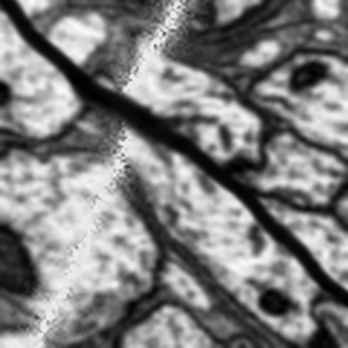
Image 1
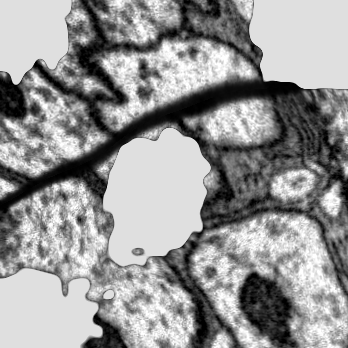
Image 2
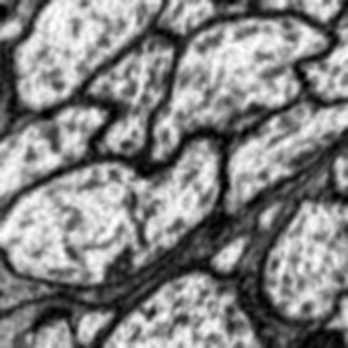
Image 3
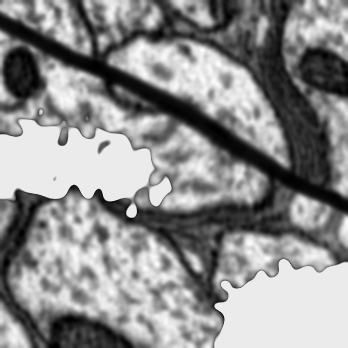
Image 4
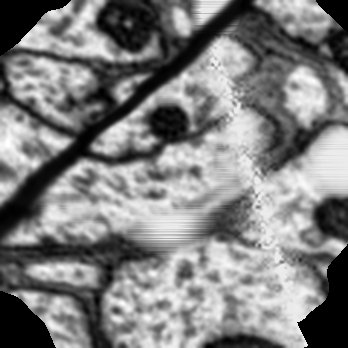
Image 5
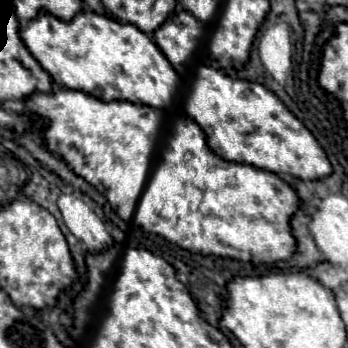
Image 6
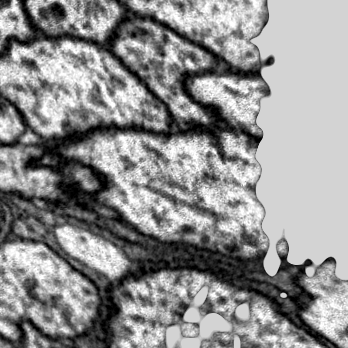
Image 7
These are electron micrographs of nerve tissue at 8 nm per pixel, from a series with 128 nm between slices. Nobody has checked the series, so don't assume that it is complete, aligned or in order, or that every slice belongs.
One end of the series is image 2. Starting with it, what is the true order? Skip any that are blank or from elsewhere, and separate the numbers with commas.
2, 4, 5, 1, 6, 7, 3

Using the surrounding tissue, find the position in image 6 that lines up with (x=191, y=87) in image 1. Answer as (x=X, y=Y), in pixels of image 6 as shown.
(x=246, y=99)

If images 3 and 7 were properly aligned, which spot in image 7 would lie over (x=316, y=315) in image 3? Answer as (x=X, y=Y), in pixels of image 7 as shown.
(x=77, y=338)

